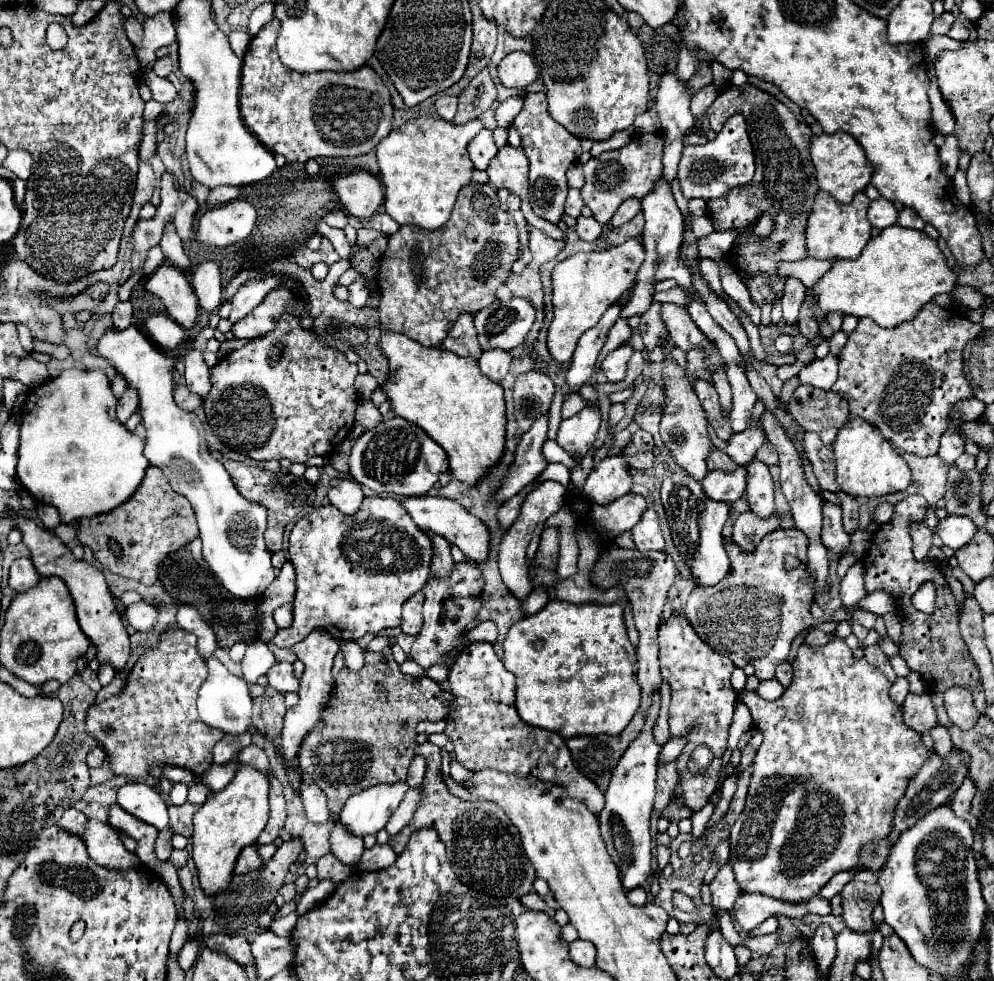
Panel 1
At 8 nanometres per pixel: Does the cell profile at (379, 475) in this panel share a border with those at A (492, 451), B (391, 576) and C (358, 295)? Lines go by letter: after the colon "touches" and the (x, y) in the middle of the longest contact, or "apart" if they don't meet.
A: touches (428, 435)
B: touches (388, 495)
C: apart

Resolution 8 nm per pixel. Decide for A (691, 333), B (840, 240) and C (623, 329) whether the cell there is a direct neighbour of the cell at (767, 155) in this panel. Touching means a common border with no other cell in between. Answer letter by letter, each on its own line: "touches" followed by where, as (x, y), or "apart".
A: apart
B: touches (806, 224)
C: apart

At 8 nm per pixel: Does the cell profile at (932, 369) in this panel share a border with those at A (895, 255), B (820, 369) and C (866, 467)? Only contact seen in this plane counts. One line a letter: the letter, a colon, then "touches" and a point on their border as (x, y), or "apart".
A: touches (896, 324)
B: touches (838, 372)
C: touches (878, 431)

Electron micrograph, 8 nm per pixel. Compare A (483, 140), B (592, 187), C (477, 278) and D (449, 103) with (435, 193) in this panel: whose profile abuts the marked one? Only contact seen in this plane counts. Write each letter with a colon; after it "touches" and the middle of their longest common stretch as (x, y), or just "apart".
A: touches (467, 149)
B: apart
C: touches (447, 219)
D: touches (442, 118)

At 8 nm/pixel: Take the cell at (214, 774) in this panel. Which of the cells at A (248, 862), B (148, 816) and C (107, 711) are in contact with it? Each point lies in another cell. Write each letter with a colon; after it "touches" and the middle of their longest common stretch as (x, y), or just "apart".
A: apart
B: apart
C: touches (206, 772)

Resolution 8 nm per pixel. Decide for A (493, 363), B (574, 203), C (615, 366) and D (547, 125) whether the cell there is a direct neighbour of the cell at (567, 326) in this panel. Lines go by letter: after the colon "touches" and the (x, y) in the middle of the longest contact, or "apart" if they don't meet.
A: apart
B: apart
C: apart
D: apart

